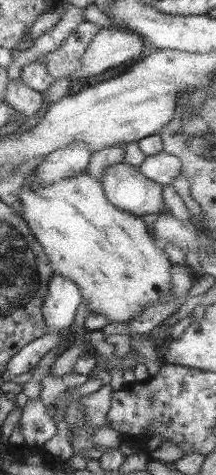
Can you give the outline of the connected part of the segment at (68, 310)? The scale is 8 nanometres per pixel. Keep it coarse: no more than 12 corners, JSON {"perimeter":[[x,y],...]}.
{"perimeter":[[56,274],[45,305],[49,328],[74,326],[85,295],[78,283]]}

